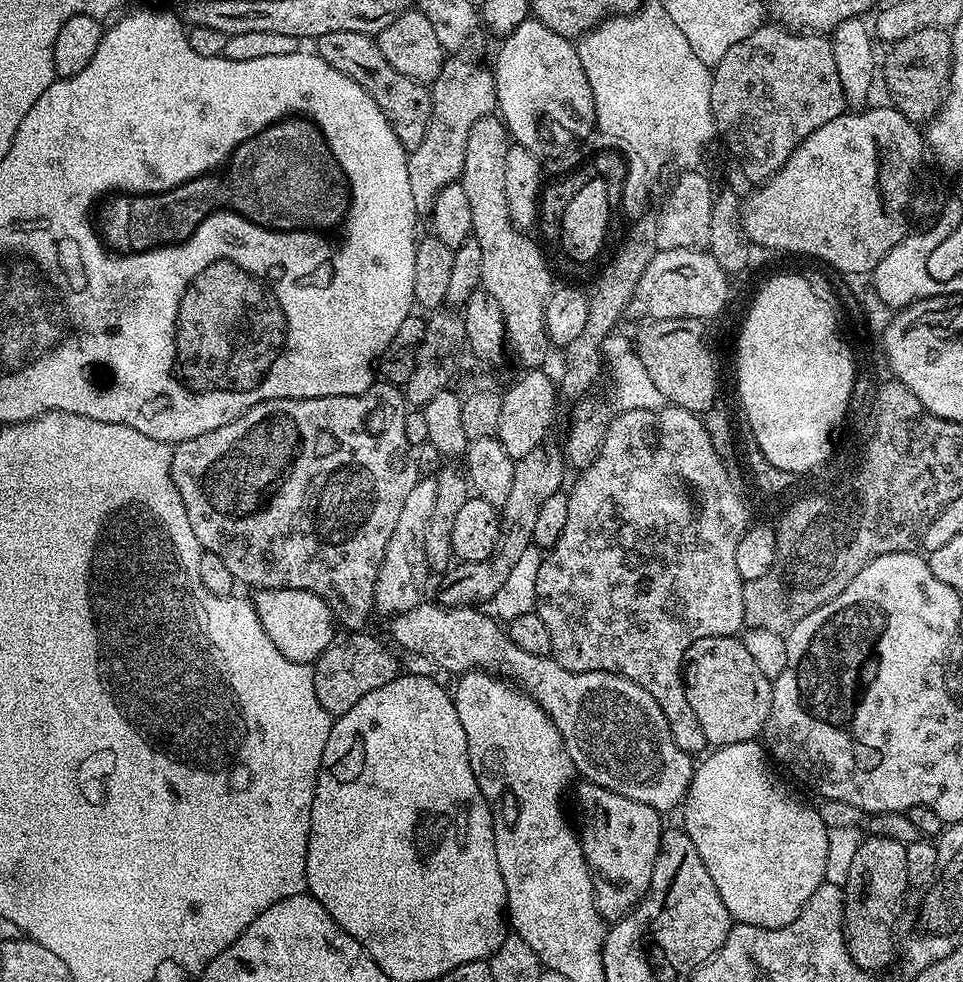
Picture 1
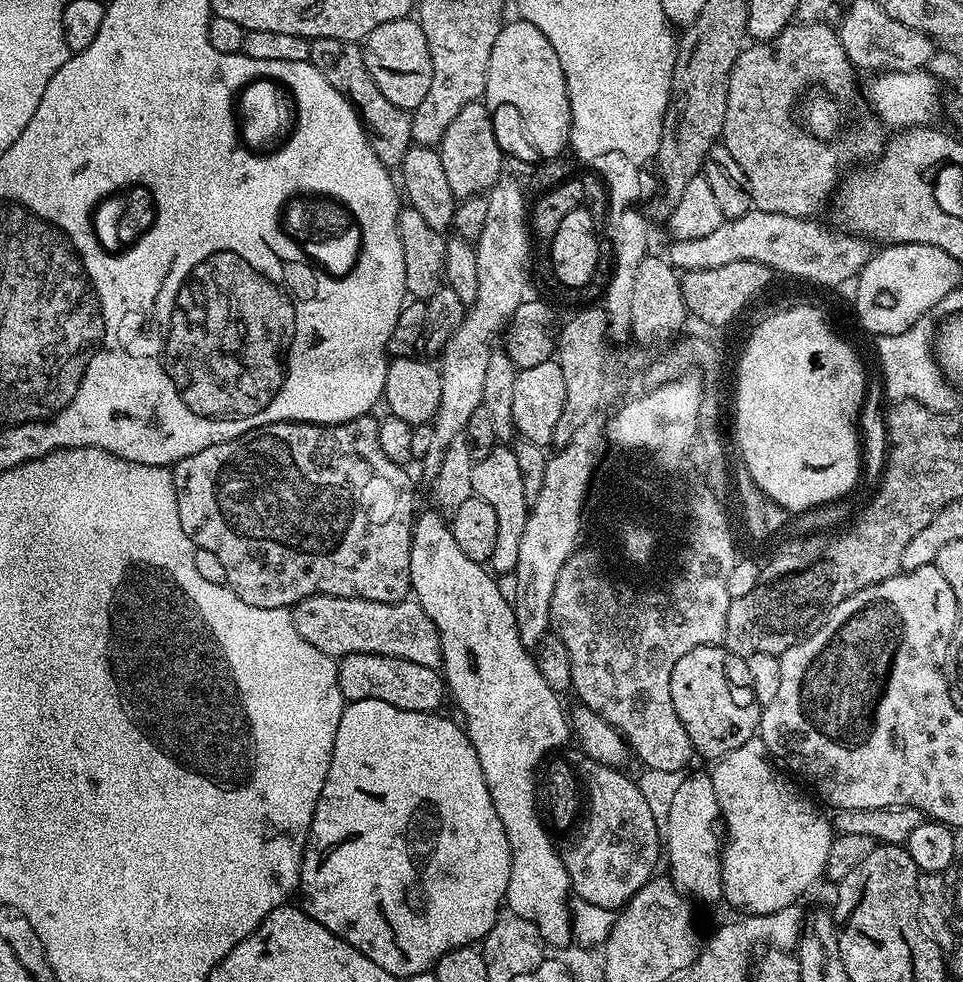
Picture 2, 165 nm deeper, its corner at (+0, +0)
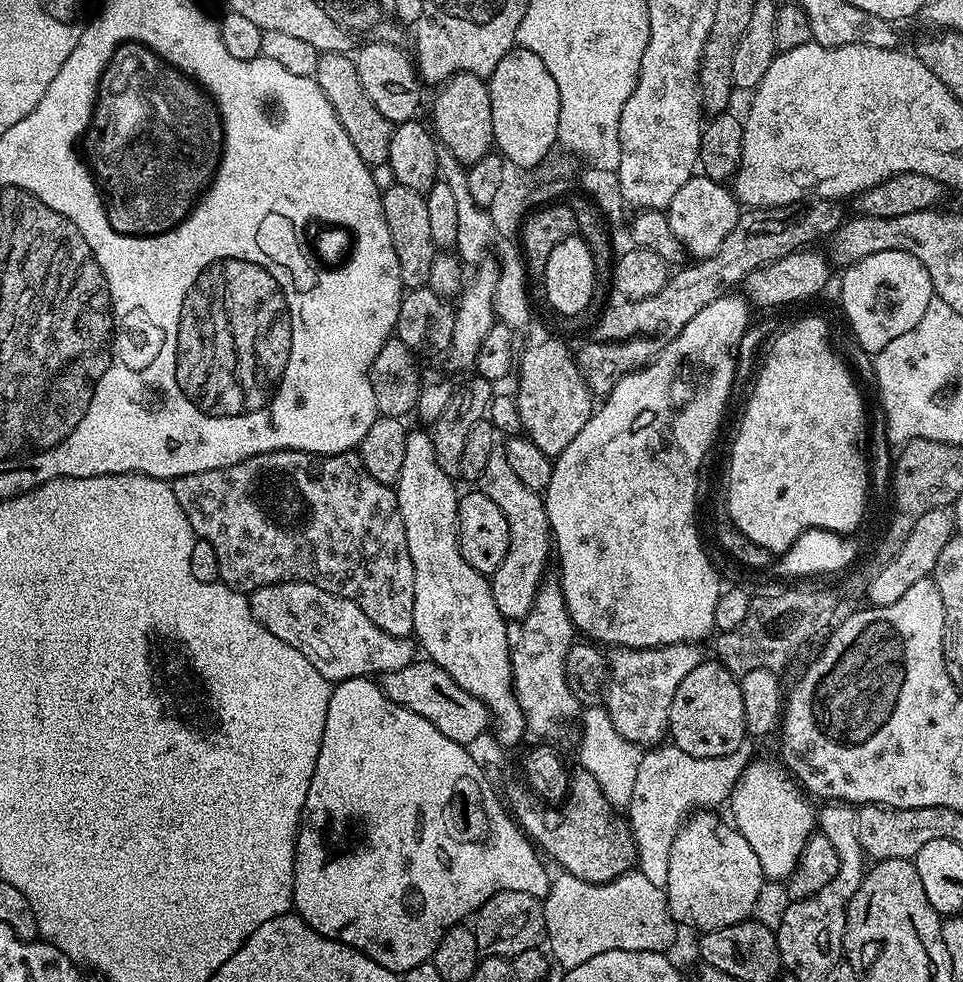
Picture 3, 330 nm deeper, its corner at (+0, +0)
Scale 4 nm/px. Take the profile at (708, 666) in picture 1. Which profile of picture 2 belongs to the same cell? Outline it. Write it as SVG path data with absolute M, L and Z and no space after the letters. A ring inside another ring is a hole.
M720 644L698 646L682 654L682 658L678 658L674 671L670 674L670 698L674 702L678 722L682 722L682 726L686 726L686 734L690 734L693 753L697 757L705 756L709 762L715 762L721 756L730 754L730 750L738 750L742 742L757 735L760 727L762 708L756 703L756 695L750 682L748 661Z

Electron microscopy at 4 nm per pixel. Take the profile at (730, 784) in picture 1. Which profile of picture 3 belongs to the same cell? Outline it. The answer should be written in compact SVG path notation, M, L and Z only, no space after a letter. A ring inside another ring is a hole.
M756 758L745 766L745 770L738 778L730 797L730 805L732 804L732 818L730 820L758 856L765 877L769 881L780 880L780 882L784 882L799 864L800 855L806 842L817 831L818 812L815 807L812 809L811 802L813 803L813 801L805 795L801 785L777 761L776 764L772 760Z

